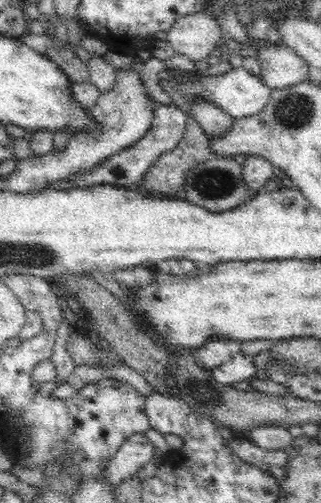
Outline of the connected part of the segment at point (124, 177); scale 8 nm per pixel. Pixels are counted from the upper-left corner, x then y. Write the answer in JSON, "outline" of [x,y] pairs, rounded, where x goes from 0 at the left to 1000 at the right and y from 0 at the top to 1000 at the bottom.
{"outline":[[[542,217],[489,219],[480,237],[464,250],[458,266],[411,292],[377,300],[368,308],[352,308],[321,324],[321,330],[296,338],[262,342],[240,358],[221,358],[246,376],[277,374],[283,370],[346,368],[364,374],[411,374],[452,348],[452,340],[477,328],[477,322],[495,314],[495,308],[551,294],[551,288],[583,266],[586,231]]]}

